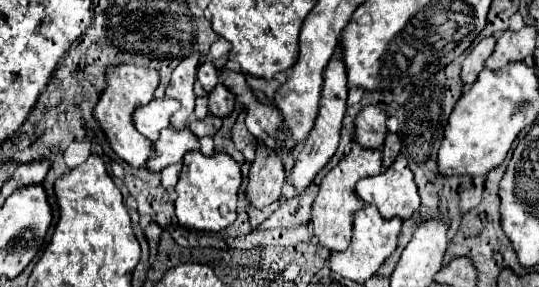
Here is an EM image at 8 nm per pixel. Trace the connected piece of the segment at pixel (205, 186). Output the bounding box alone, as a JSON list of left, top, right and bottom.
[175,151,241,231]

